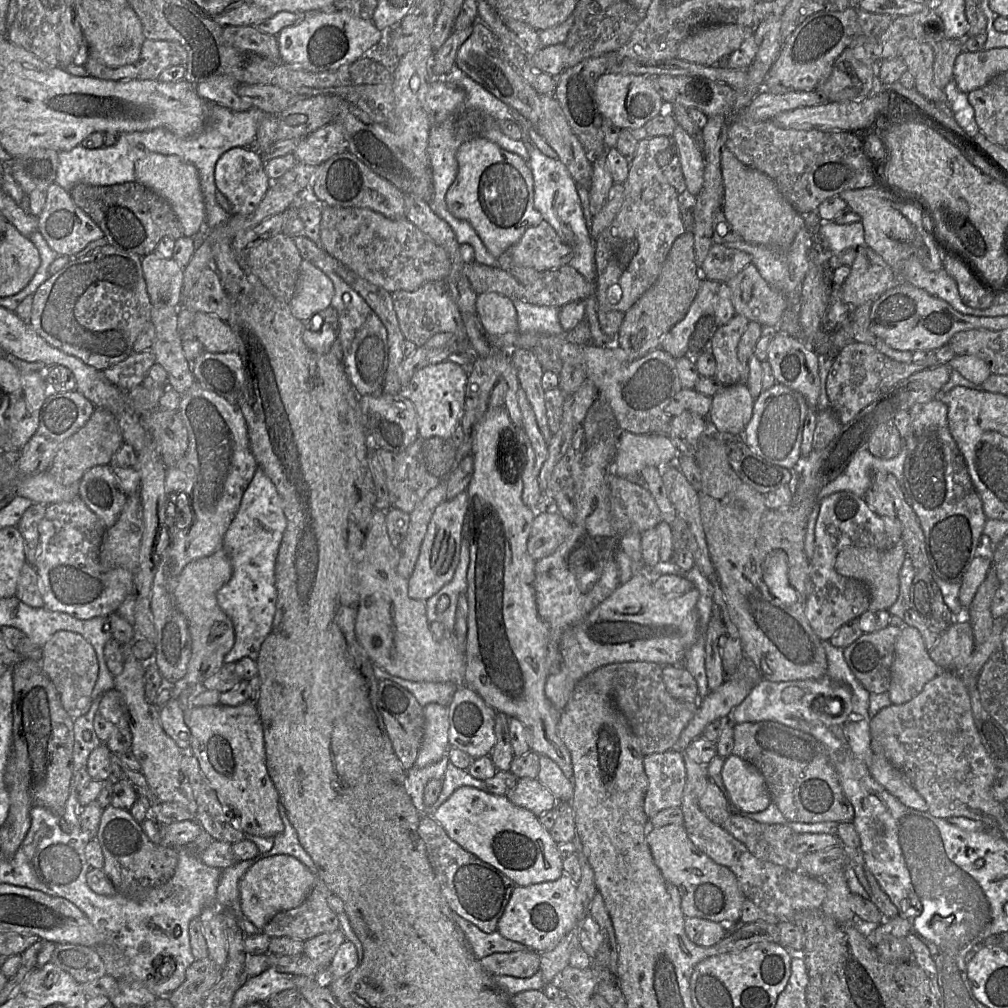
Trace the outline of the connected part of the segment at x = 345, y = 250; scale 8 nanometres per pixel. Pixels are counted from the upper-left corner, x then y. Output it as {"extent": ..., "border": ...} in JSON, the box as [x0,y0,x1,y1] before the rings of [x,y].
{"extent":[320,206,450,294],"border":[[[324,206],[320,235],[326,253],[391,294],[415,291],[428,282],[446,281],[450,272],[446,251],[406,218],[393,220],[366,208]]]}

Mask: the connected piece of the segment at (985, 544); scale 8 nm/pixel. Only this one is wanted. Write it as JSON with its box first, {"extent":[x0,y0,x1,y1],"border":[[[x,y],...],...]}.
{"extent":[959,534,994,610],"border":[[[982,534],[970,567],[960,582],[959,600],[965,610],[968,609],[978,588],[987,577],[992,566],[994,548],[991,539]]]}

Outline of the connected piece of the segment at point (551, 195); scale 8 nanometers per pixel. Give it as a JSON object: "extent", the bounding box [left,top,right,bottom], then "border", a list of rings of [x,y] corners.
{"extent":[522,134,595,281],"border":[[[525,134],[522,140],[528,153],[528,166],[533,175],[535,208],[557,232],[560,239],[573,250],[573,257],[568,265],[576,269],[587,281],[594,281],[595,271],[595,241],[590,236],[590,231],[583,213],[581,200],[577,191],[577,183],[574,181],[565,165],[557,158],[550,158],[544,155]]]}

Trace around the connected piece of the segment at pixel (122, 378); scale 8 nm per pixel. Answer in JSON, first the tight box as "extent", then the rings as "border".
{"extent":[103,350,156,391],"border":[[[152,350],[132,352],[125,360],[103,370],[106,378],[123,391],[142,385],[150,368],[156,363]]]}

